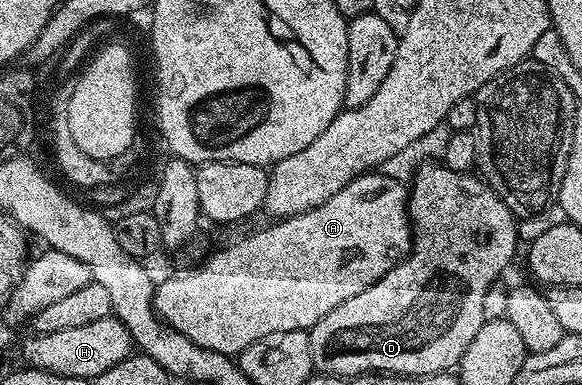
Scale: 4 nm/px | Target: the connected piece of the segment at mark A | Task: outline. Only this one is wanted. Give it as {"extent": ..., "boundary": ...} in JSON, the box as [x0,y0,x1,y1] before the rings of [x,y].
{"extent":[154,171,412,355],"boundary":[[[381,171],[361,173],[356,179],[352,179],[352,183],[348,183],[343,189],[336,191],[336,195],[332,195],[332,199],[328,199],[328,203],[320,203],[320,207],[312,207],[312,211],[283,217],[270,224],[274,225],[268,226],[267,229],[258,229],[255,233],[248,234],[243,241],[238,241],[235,245],[230,245],[227,249],[212,254],[203,265],[198,265],[195,269],[188,270],[187,273],[178,273],[175,277],[168,278],[167,281],[159,280],[154,291],[154,309],[163,322],[178,331],[180,335],[192,339],[192,343],[196,343],[201,349],[237,355],[244,351],[244,347],[273,333],[296,331],[297,329],[308,331],[317,321],[324,319],[324,315],[328,315],[328,311],[340,307],[340,303],[352,299],[352,295],[360,295],[360,291],[372,287],[372,283],[379,281],[389,269],[393,269],[410,252],[412,244],[407,186],[399,178],[389,177]]]}

